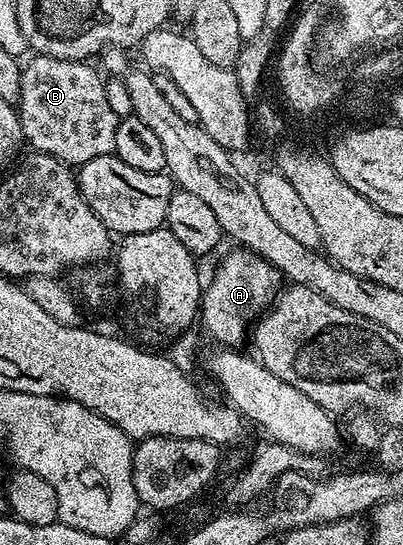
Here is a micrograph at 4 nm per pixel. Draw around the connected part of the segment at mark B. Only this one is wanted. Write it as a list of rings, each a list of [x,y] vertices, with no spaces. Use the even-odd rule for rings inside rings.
[[[39,54],[33,58],[30,64],[22,67],[20,97],[16,104],[23,140],[31,143],[34,151],[43,151],[45,155],[56,157],[74,169],[92,161],[92,157],[114,154],[119,118],[108,105],[105,82],[99,68],[89,67],[91,64],[81,59],[61,59]]]

